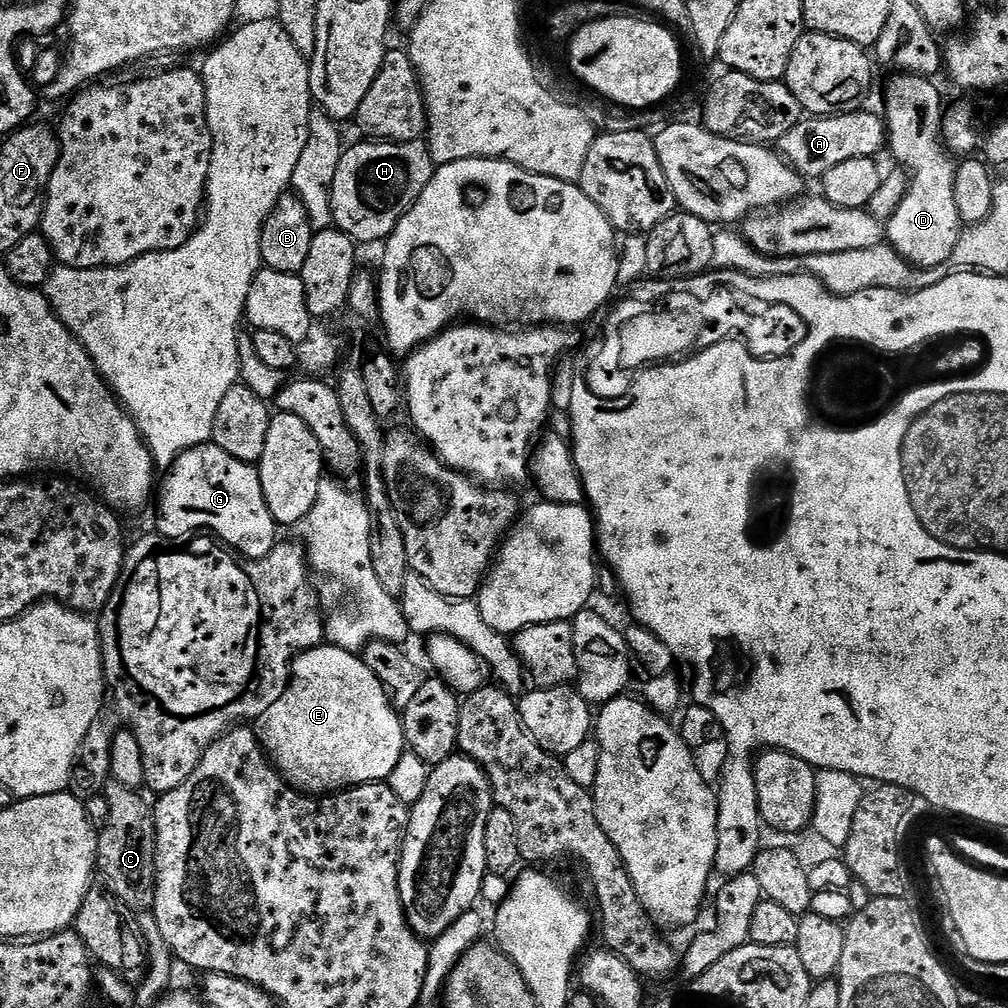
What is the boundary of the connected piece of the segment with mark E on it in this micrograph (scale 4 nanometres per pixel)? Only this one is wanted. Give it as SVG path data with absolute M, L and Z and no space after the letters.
M327 642L318 648L308 648L292 661L288 687L278 698L278 702L274 702L274 706L270 706L270 710L266 710L266 714L262 714L259 720L255 721L254 731L256 739L260 741L261 748L264 749L268 759L272 761L276 771L301 794L335 794L343 792L346 788L356 788L360 784L387 781L388 775L394 770L394 766L398 766L398 758L404 755L406 751L404 722L401 713L393 708L391 700L388 699L388 691L384 689L382 682L378 682L378 678L374 678L370 666L366 666L364 659L357 653L336 648Z

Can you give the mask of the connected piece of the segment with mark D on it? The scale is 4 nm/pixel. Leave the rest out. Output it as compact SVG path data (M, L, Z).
M896 74L891 77L888 89L884 92L883 115L886 117L888 129L887 147L892 148L892 156L904 168L912 171L906 180L904 197L894 214L886 222L886 240L893 250L906 262L915 268L944 268L951 261L954 246L958 246L958 238L962 231L958 206L954 203L954 174L956 164L953 157L946 151L946 145L940 135L945 101L940 101L940 92L935 88L933 81L927 76L909 76Z

